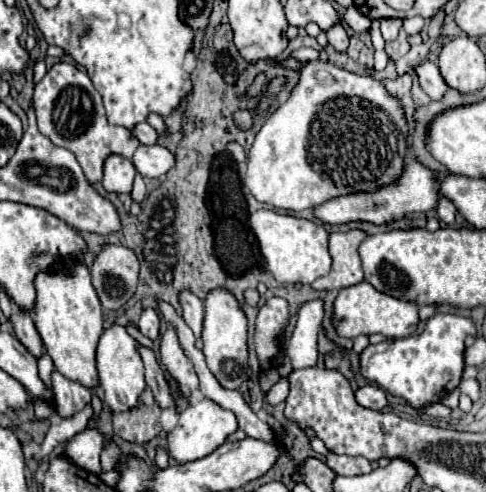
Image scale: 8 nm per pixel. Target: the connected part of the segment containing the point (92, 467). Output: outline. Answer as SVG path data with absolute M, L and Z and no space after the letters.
M87 427L85 431L77 433L69 441L65 441L63 455L77 467L99 475L101 473L99 457L105 447L107 447L107 437L97 427Z

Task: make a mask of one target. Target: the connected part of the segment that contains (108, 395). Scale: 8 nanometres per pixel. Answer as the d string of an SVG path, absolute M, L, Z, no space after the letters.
M113 325L101 335L97 345L97 371L99 371L99 387L103 391L103 401L111 411L127 411L137 405L139 395L145 389L143 361L137 353L137 341L125 331L123 325Z

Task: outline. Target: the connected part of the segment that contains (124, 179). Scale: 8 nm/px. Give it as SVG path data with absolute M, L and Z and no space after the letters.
M109 157L105 161L105 175L103 175L103 187L107 193L131 193L133 179L135 179L135 167L125 157Z

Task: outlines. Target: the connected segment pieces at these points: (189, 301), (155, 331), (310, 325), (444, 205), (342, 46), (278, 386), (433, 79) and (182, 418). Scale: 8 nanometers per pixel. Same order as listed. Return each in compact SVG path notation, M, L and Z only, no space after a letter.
M181 291L179 297L181 305L183 305L183 319L185 323L193 329L195 337L197 337L197 345L201 347L201 329L203 329L203 317L205 317L205 305L201 299L197 299L193 293L189 291Z
M143 309L143 315L141 315L137 327L145 337L155 341L159 337L159 317L157 317L157 313L153 309Z
M315 299L315 301L307 301L297 311L297 323L287 347L294 369L317 365L319 359L317 335L321 331L321 321L325 315L323 305L325 305L323 299Z
M441 201L441 205L437 207L437 217L439 217L445 225L453 227L453 225L455 225L455 209L453 209L453 205L449 205L449 201Z
M335 25L333 29L327 31L327 39L329 39L329 45L337 51L337 53L345 53L347 47L349 47L349 35L345 31L343 25Z
M282 377L265 395L264 401L277 405L287 398L289 394L289 381L288 377Z
M421 61L421 63L417 63L417 65L413 67L413 71L415 71L417 79L419 79L421 89L423 89L431 99L437 101L437 99L443 97L443 93L445 93L445 89L447 89L447 83L445 83L445 79L441 77L439 67L437 67L435 63L431 63L431 61Z
M201 399L197 403L191 403L181 415L179 415L179 423L175 425L173 431L169 431L167 435L167 451L173 459L177 459L179 463L187 463L187 461L195 461L195 459L203 459L209 453L213 453L219 445L223 445L227 441L227 437L231 433L235 433L239 429L237 419L233 415L233 411L227 411L223 407L219 407L217 403L213 403L211 399Z

